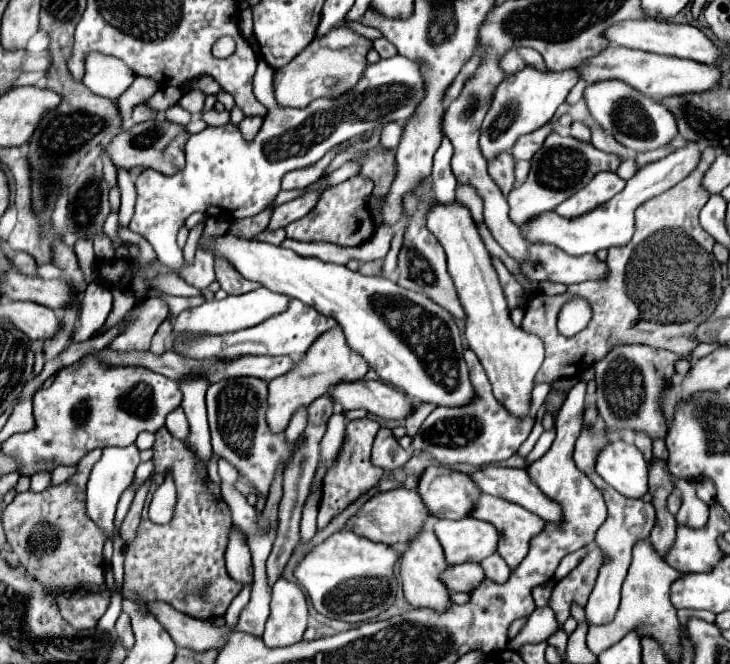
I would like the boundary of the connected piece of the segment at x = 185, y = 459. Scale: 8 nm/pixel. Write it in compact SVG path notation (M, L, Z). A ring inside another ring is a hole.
M161 428L155 438L155 480L147 494L135 540L125 550L124 596L132 601L139 598L146 605L157 600L167 602L193 618L209 620L223 616L231 600L241 590L241 586L227 574L225 567L228 536L233 525L229 506L221 496L219 484L213 484L207 478L203 464L185 448L183 442L173 438L167 428ZM167 468L173 470L177 504L169 524L155 524L149 520L147 510L151 504L151 492L155 492L163 482Z

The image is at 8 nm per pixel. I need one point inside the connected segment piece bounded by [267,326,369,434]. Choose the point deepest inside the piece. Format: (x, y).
(328, 362)

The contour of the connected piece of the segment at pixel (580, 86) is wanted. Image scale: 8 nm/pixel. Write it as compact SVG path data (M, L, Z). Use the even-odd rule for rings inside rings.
M579 80L575 86L573 86L573 90L569 92L569 96L567 96L567 104L569 106L573 106L573 104L577 104L581 98L583 98L583 90L585 90L585 86L587 86L587 82L585 80Z

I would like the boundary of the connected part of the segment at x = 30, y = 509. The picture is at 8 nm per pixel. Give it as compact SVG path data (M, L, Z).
M91 450L83 460L75 476L63 484L49 486L43 492L21 492L3 510L3 528L11 550L19 554L23 568L43 584L51 586L59 596L59 610L73 628L93 628L109 606L105 592L89 592L77 596L79 584L103 584L103 532L85 514L85 484L91 468L101 458L101 450Z

